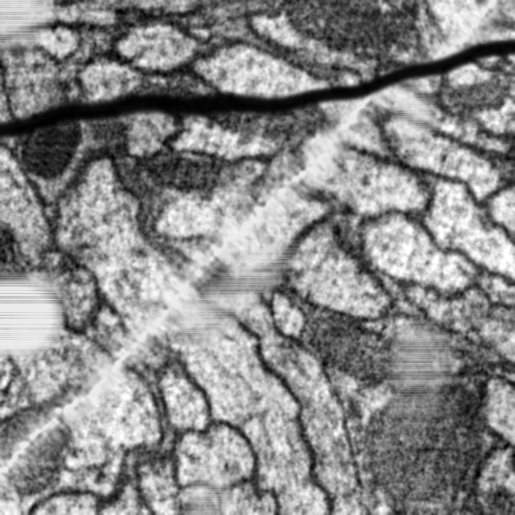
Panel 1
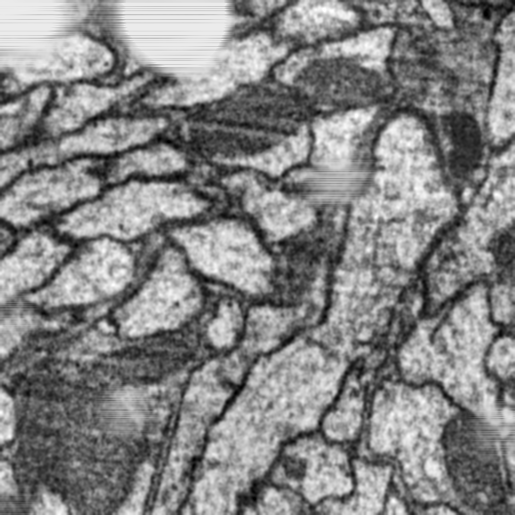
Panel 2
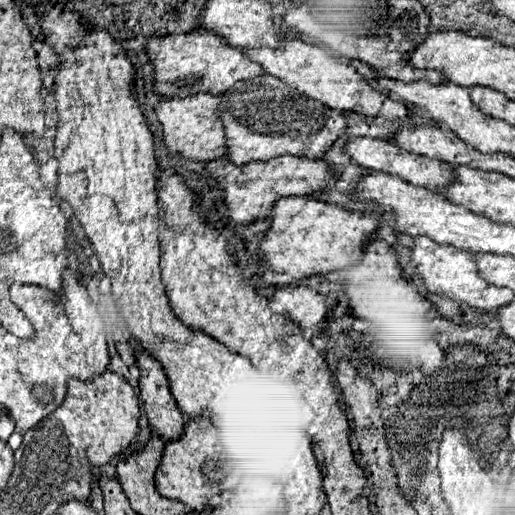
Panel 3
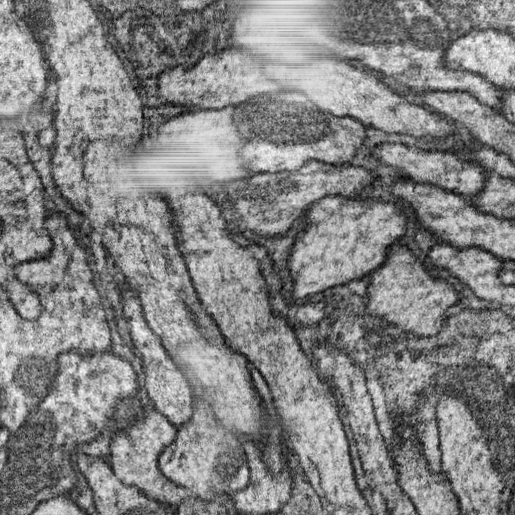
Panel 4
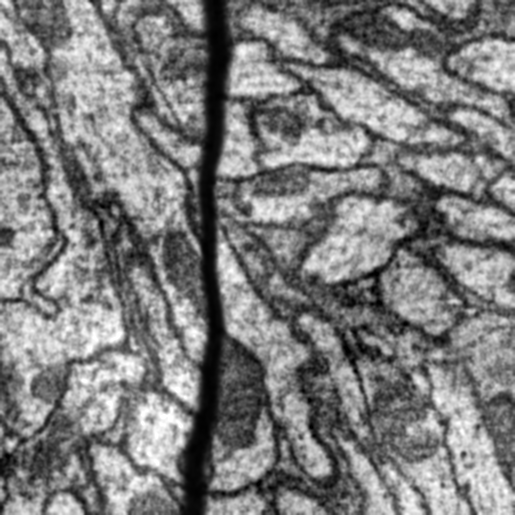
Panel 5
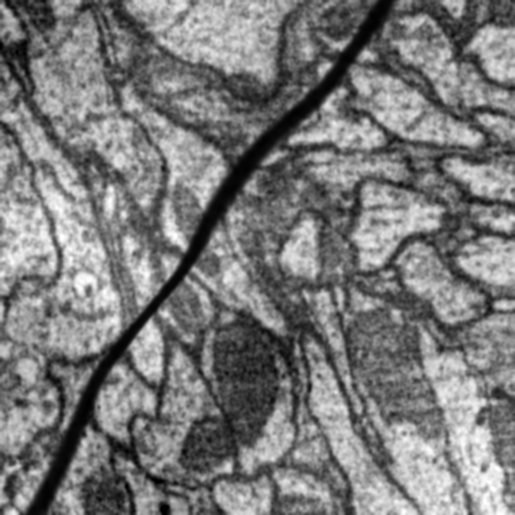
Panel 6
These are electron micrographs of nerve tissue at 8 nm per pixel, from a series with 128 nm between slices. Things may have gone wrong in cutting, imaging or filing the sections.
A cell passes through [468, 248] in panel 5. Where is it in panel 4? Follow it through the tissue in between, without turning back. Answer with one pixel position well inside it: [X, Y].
[478, 270]

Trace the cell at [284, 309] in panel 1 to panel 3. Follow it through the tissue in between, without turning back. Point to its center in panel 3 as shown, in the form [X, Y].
[304, 306]

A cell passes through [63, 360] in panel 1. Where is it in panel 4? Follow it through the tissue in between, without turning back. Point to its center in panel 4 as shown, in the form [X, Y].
[22, 357]

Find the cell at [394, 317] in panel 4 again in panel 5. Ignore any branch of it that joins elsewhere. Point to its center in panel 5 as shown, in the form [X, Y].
[409, 287]

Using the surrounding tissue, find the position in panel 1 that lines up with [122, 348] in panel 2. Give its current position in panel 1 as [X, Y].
[397, 332]

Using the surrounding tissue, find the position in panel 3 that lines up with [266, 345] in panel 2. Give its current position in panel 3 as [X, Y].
[243, 340]

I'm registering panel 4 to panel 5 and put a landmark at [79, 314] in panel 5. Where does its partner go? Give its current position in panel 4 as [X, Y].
[60, 302]

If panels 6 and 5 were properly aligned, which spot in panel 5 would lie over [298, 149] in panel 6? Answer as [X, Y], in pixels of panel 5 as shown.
[303, 161]

